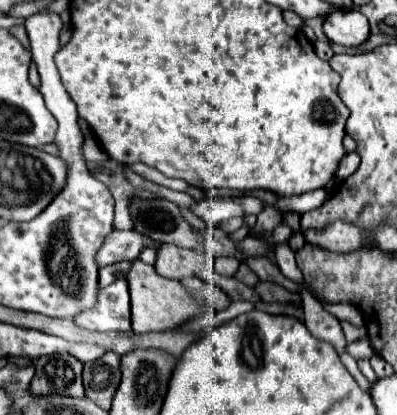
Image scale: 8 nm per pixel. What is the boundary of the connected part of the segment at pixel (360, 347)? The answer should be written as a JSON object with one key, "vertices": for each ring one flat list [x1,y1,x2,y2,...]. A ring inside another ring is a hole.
{"vertices":[[364,338,362,342,352,342,352,344,346,344,346,352,354,358,370,358,374,356,374,350,370,346,370,340]]}

